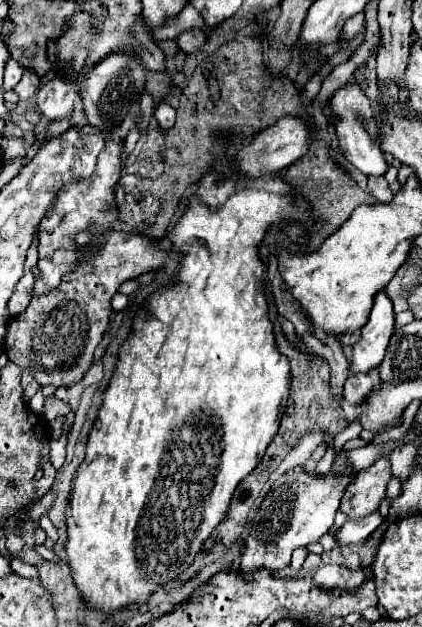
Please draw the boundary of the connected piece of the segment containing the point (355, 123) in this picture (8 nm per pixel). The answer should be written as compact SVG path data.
M359 80L347 82L341 88L337 88L329 100L331 112L333 112L333 126L335 132L339 134L339 148L343 152L343 156L363 174L367 176L383 176L387 172L387 162L385 156L379 148L379 142L375 138L375 130L377 130L377 118L371 106L371 100L367 98L363 86Z

